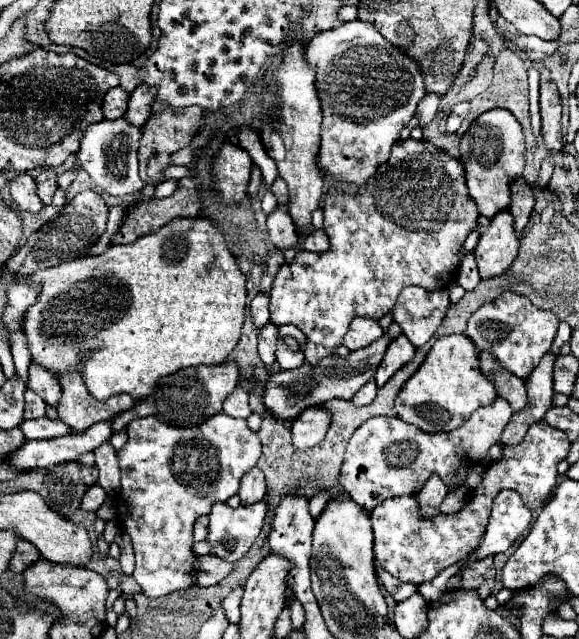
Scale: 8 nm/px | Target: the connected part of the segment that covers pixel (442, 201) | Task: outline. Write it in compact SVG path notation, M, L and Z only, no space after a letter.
M397 141L391 149L387 163L361 187L355 195L343 189L331 189L325 195L325 233L331 239L331 249L325 253L311 253L301 249L291 265L283 265L277 273L277 285L271 289L269 311L271 323L291 323L299 327L305 337L305 359L307 363L319 363L333 349L343 345L349 323L355 315L381 319L395 305L401 289L419 285L429 291L441 289L451 283L457 275L457 251L465 243L467 235L477 227L479 211L467 191L465 171L461 161L449 153L437 149L429 141Z

